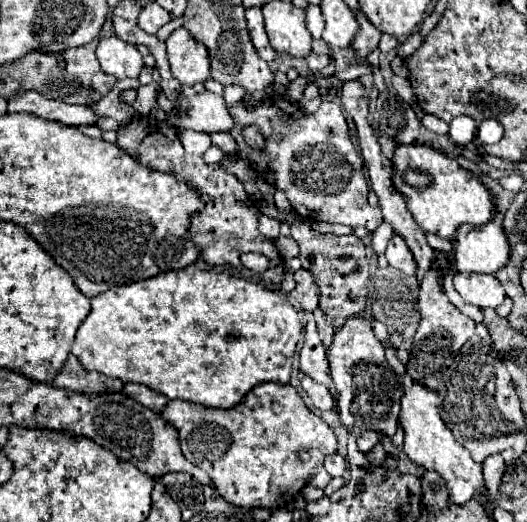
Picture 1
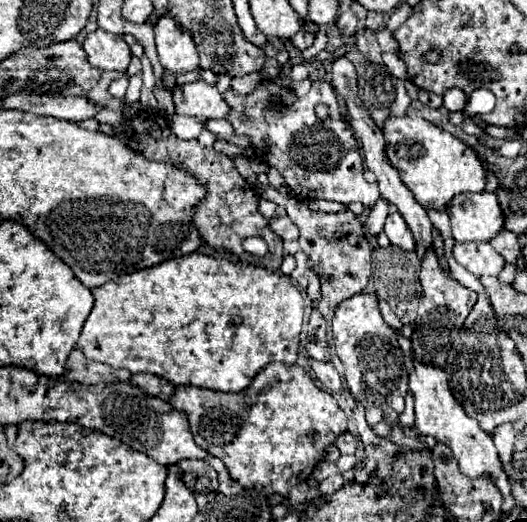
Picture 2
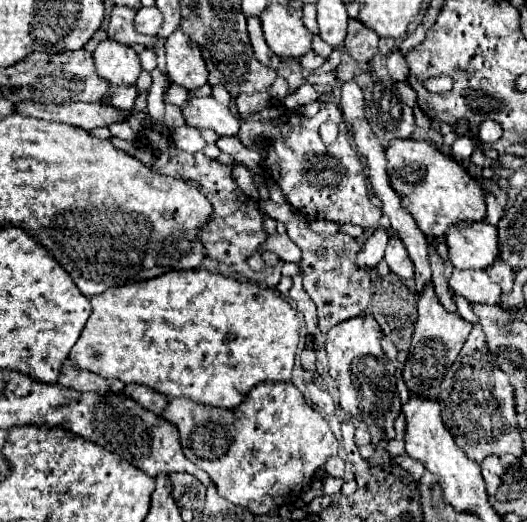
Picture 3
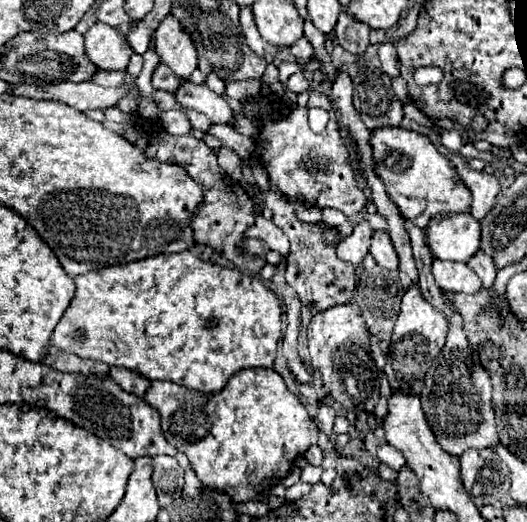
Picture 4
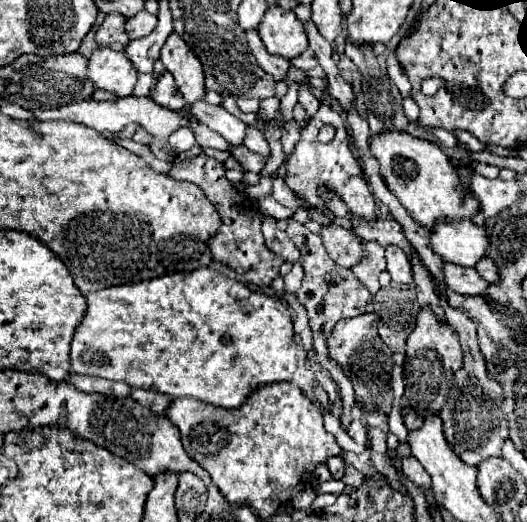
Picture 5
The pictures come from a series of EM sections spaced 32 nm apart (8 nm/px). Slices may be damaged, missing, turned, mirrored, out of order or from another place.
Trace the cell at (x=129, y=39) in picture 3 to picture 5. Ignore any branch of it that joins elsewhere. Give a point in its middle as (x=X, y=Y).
(x=112, y=33)

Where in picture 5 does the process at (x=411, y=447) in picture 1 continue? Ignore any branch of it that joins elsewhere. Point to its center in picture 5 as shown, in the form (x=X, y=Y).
(x=455, y=485)

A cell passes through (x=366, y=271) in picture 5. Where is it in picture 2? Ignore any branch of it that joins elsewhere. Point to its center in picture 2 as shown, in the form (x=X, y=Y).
(x=376, y=222)

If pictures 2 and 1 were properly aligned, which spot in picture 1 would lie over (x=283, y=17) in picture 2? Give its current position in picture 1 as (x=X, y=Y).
(x=296, y=36)

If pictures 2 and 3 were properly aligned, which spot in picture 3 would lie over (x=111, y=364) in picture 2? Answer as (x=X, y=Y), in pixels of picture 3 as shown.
(x=105, y=373)

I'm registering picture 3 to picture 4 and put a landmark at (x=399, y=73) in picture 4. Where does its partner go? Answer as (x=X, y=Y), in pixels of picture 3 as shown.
(x=408, y=82)

